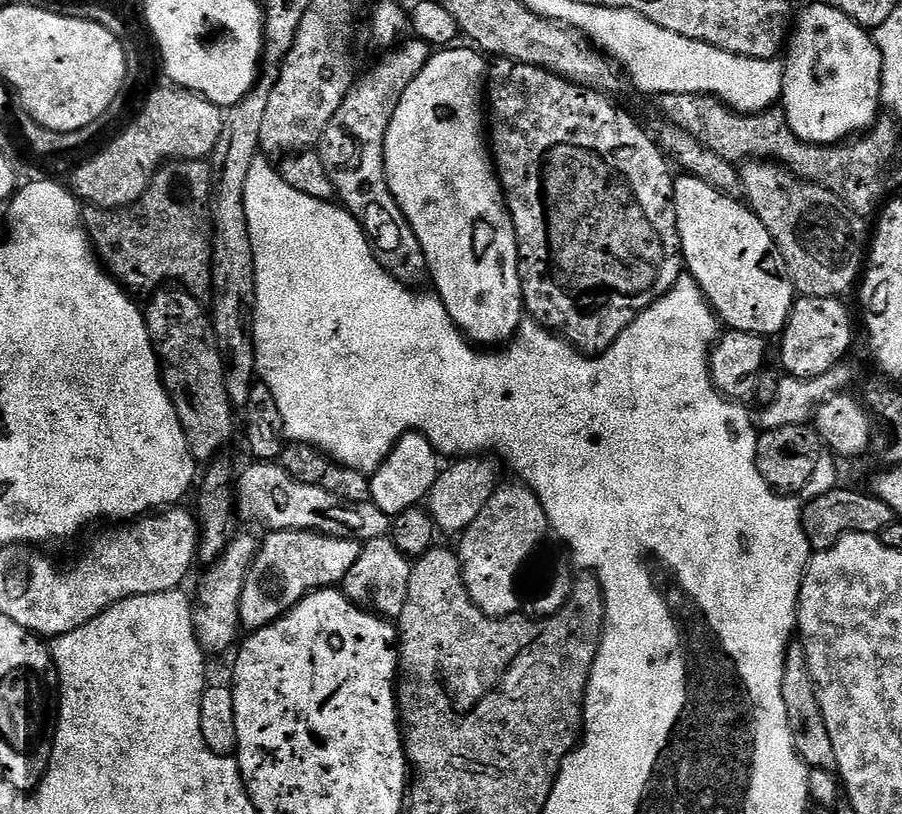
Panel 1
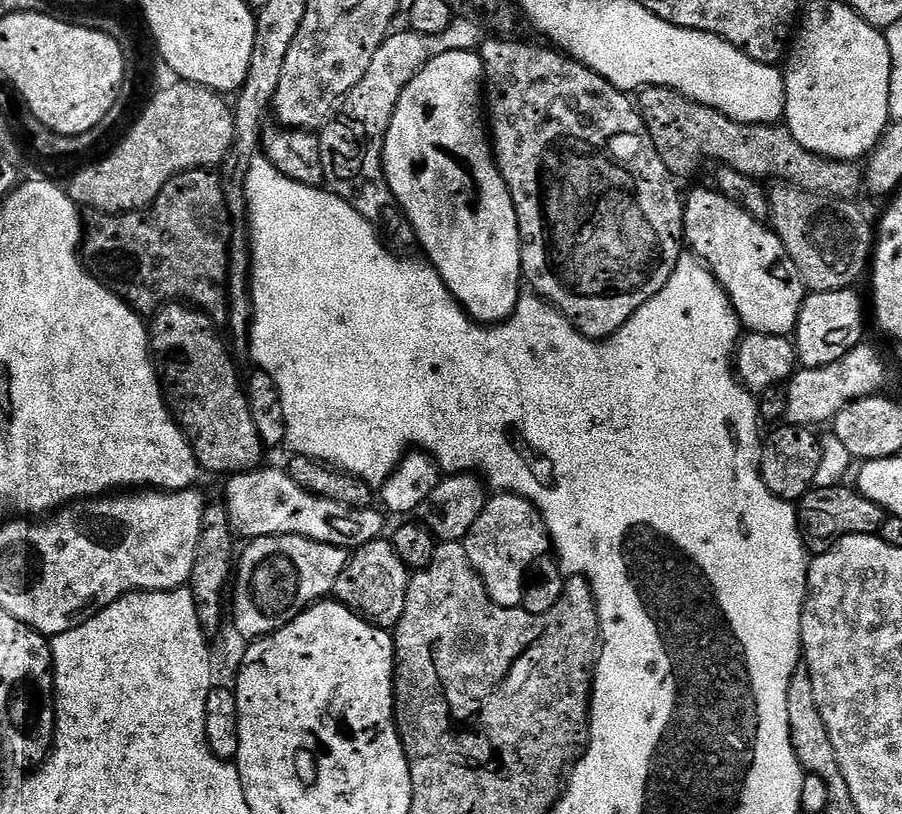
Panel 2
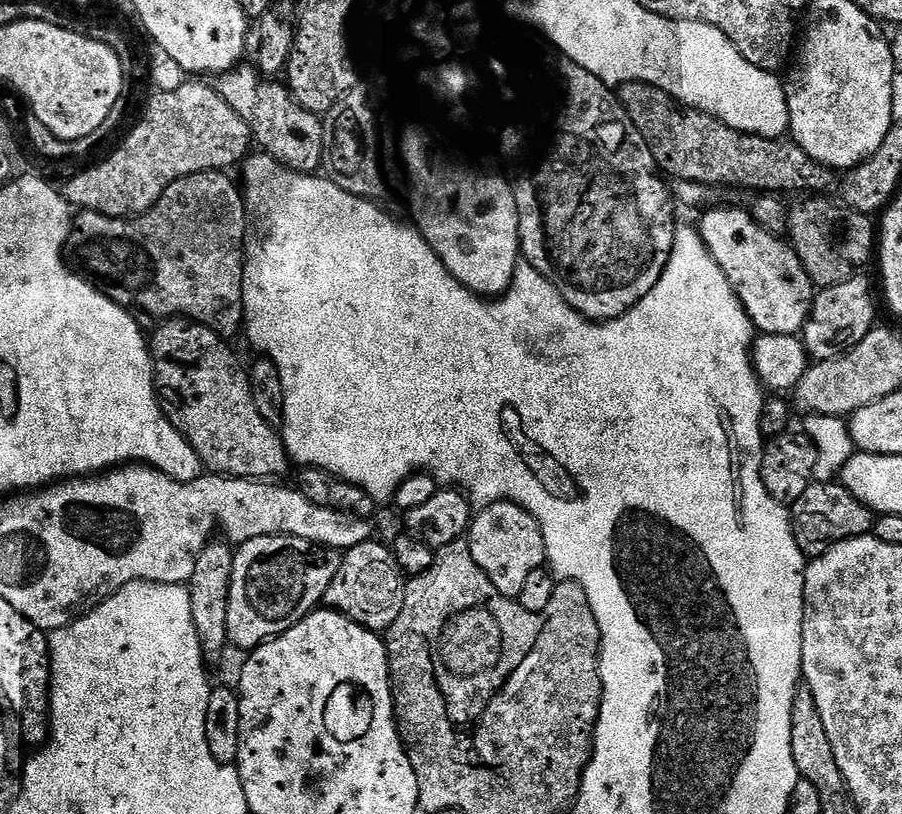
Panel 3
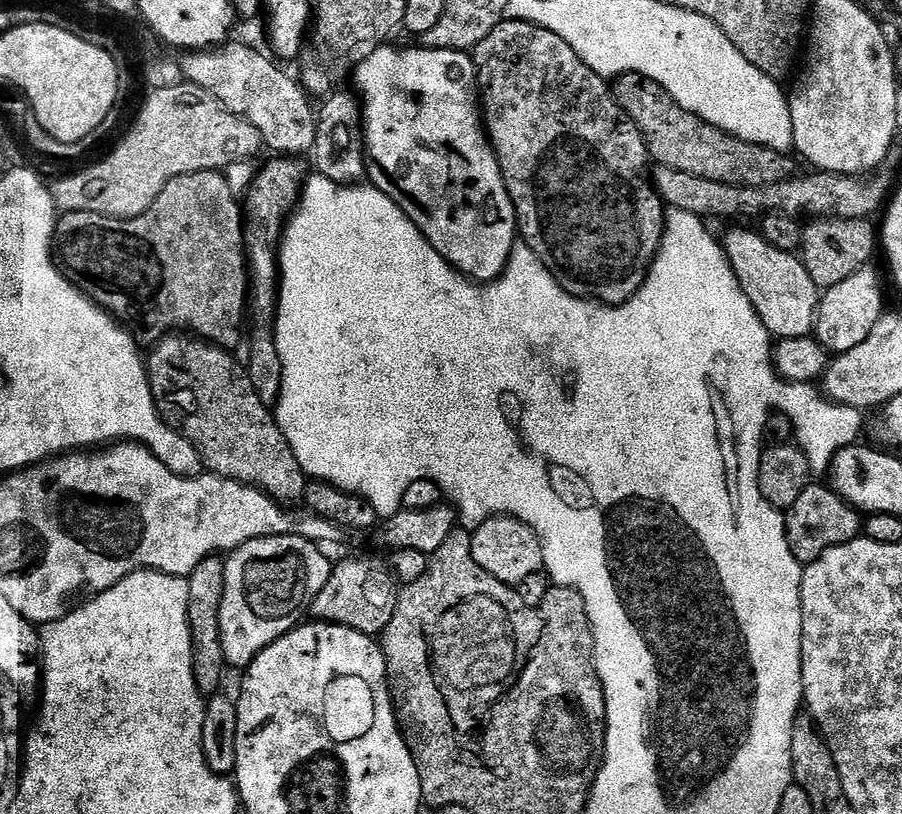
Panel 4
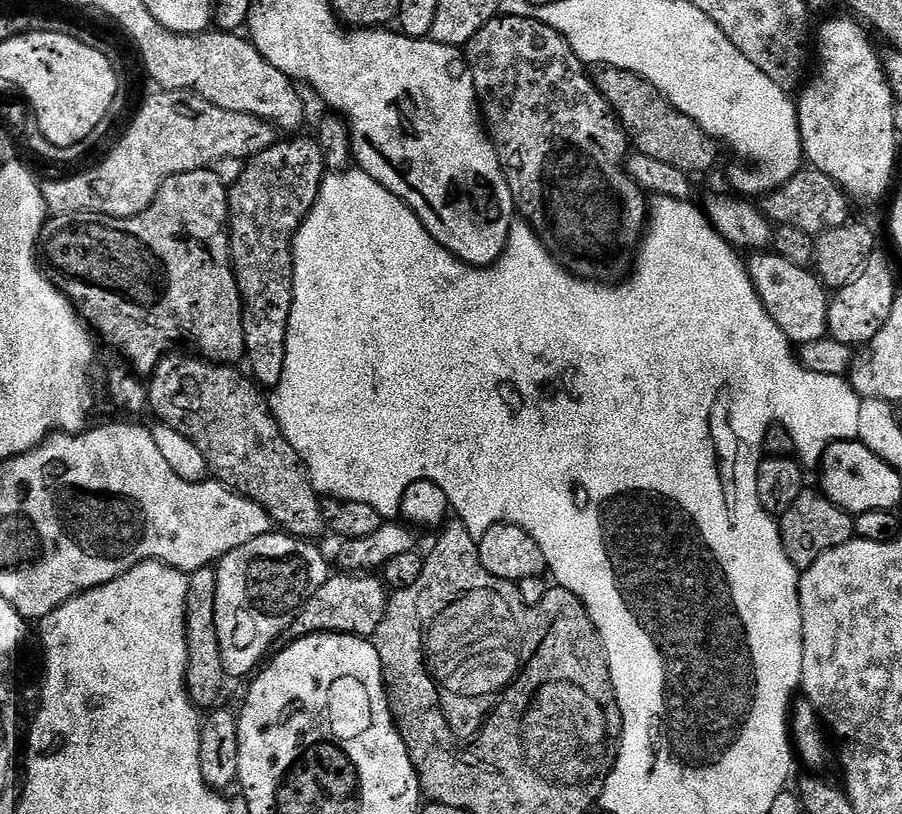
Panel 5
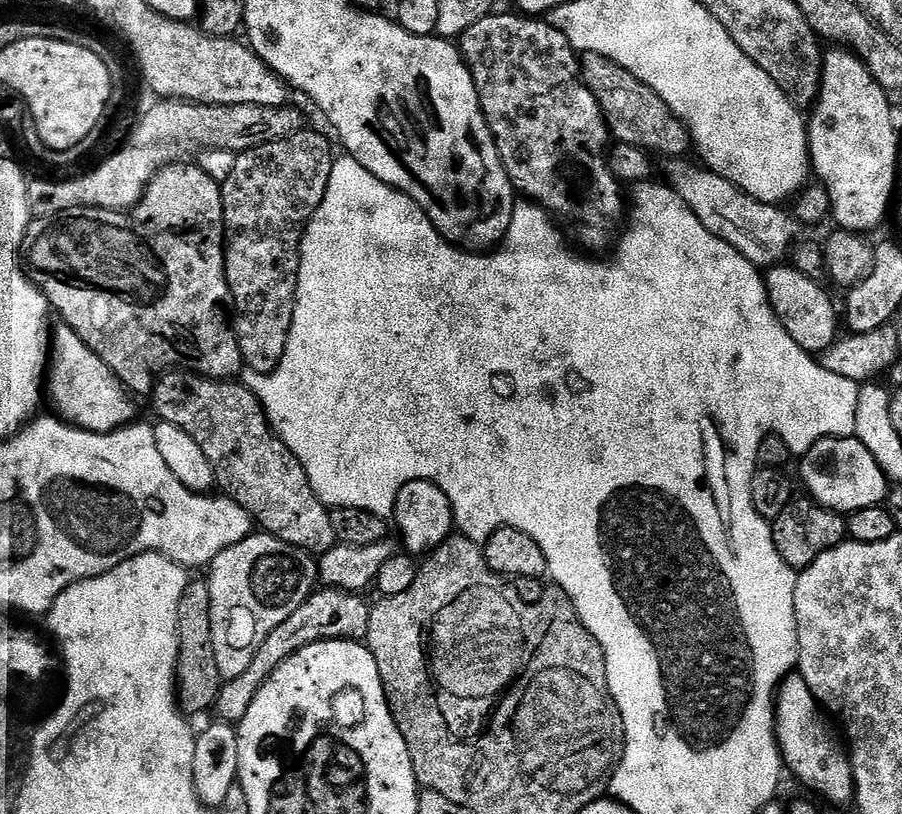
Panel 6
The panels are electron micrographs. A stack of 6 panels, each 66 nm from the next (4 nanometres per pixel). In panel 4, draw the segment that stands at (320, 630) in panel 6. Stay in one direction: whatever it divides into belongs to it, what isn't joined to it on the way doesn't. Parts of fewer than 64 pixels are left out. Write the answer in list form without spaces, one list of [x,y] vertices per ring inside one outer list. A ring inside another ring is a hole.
[[[352,556],[349,560],[337,563],[332,569],[330,578],[322,590],[315,593],[310,600],[311,619],[326,624],[341,624],[350,630],[358,630],[362,634],[376,638],[386,630],[390,618],[394,618],[394,610],[398,599],[398,581],[383,559],[375,560],[372,556]]]

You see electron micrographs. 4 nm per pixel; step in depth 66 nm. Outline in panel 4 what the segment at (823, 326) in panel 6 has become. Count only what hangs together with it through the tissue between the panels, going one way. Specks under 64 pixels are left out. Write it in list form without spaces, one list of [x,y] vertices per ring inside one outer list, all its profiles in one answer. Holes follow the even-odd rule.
[[[732,228],[722,236],[724,252],[730,266],[758,318],[767,326],[773,337],[793,340],[812,336],[816,326],[816,311],[820,309],[821,289],[816,287],[814,278],[806,270],[799,255],[778,250],[770,246],[759,231],[748,228]]]

